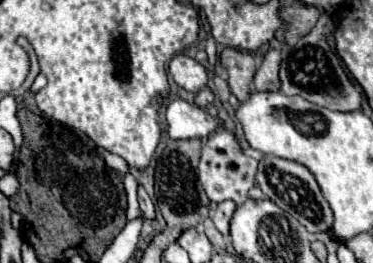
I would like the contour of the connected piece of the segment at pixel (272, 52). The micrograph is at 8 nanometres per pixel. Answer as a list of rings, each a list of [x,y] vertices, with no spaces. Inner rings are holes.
[[[269,49],[265,55],[263,65],[255,73],[255,91],[279,91],[279,65],[281,65],[281,53],[277,49]]]

